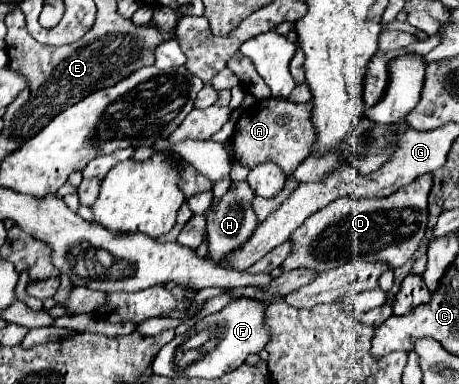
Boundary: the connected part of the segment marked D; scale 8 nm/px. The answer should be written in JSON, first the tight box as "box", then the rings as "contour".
{"box":[282,173,434,271],"contour":[[[430,173],[414,179],[402,191],[394,191],[386,199],[354,199],[340,197],[330,205],[318,209],[292,233],[292,253],[282,263],[284,271],[308,267],[314,271],[334,269],[352,259],[386,261],[392,269],[408,263],[426,235],[428,223],[428,195],[434,177]]]}

